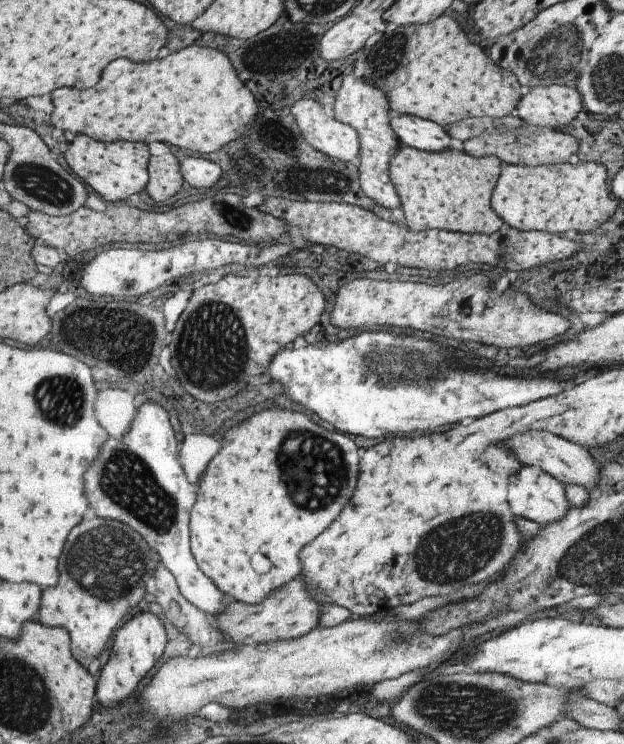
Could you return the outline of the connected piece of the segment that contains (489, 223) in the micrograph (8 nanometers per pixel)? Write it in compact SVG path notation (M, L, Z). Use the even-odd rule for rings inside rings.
M402 145L393 157L391 176L400 192L406 226L412 231L439 229L462 233L499 233L504 218L492 205L492 196L503 172L499 156L474 157L460 145L446 151L424 151Z

